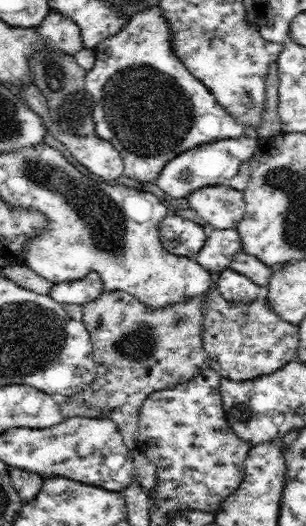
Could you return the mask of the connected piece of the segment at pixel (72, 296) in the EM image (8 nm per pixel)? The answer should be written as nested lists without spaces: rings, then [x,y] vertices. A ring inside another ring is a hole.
[[[91,272],[81,280],[53,284],[49,296],[61,304],[77,303],[84,305],[98,298],[102,292],[102,278]]]

